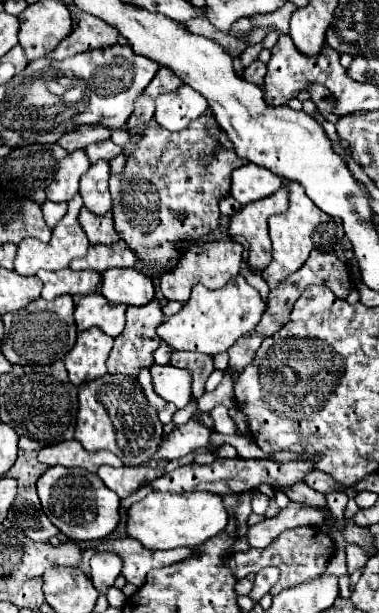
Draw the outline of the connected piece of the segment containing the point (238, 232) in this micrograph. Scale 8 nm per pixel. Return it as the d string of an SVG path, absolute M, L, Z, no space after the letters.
M283 187L275 195L269 195L257 203L245 205L229 223L231 237L245 237L249 243L247 265L253 273L261 273L271 259L271 239L268 231L268 219L275 213L287 209L287 189Z

